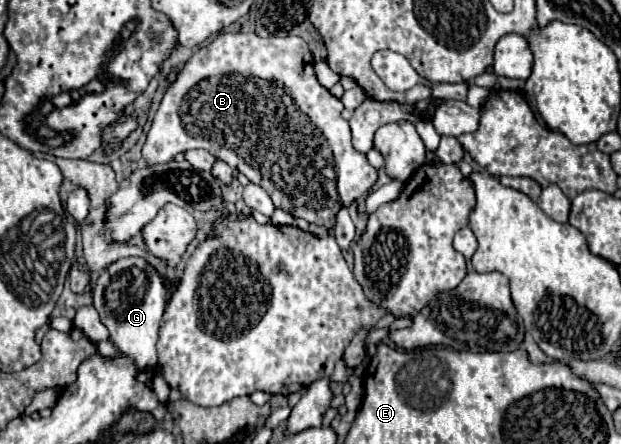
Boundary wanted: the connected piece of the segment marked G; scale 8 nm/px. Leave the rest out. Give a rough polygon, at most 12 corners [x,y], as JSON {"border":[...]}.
{"border":[[140,257],[94,279],[118,353],[154,367],[168,289]]}

